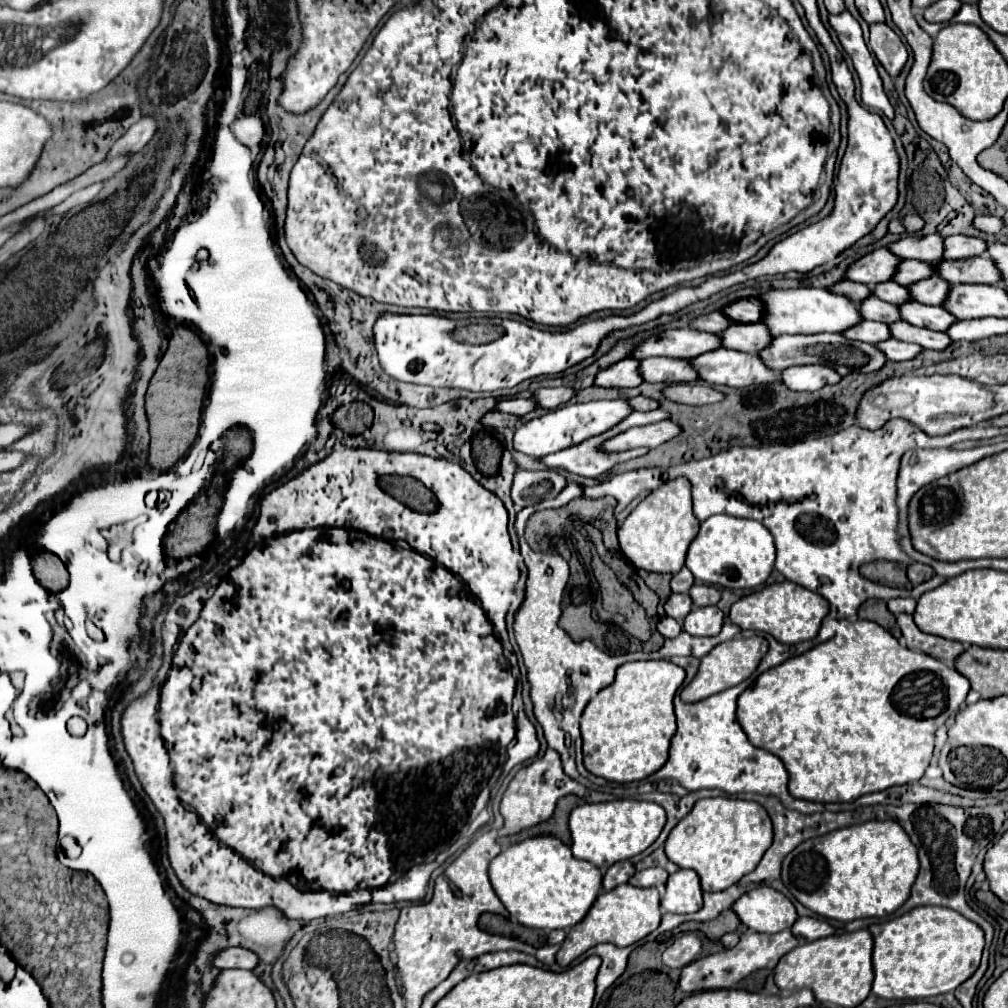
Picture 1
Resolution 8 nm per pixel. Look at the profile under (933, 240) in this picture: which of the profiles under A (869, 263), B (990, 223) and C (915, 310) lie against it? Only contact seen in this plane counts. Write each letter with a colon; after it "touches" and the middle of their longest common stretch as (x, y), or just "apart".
A: touches (893, 254)
B: apart
C: apart

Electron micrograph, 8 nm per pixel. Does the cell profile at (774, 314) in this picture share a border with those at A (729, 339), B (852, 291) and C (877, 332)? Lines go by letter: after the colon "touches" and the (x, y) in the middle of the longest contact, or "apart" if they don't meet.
A: touches (766, 328)
B: touches (842, 295)
C: touches (852, 325)

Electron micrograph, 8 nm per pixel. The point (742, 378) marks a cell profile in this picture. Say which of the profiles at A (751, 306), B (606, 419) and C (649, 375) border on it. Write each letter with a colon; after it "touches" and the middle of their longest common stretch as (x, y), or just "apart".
A: apart
B: apart
C: touches (694, 369)

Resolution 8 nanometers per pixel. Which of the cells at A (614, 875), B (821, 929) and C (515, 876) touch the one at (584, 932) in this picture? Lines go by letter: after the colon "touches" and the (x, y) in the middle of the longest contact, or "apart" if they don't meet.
A: touches (614, 887)
B: apart
C: touches (586, 912)

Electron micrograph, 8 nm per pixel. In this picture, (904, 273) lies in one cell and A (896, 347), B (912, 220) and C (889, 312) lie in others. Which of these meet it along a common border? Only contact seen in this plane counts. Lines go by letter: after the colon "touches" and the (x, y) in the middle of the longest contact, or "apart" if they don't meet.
A: apart
B: apart
C: apart

